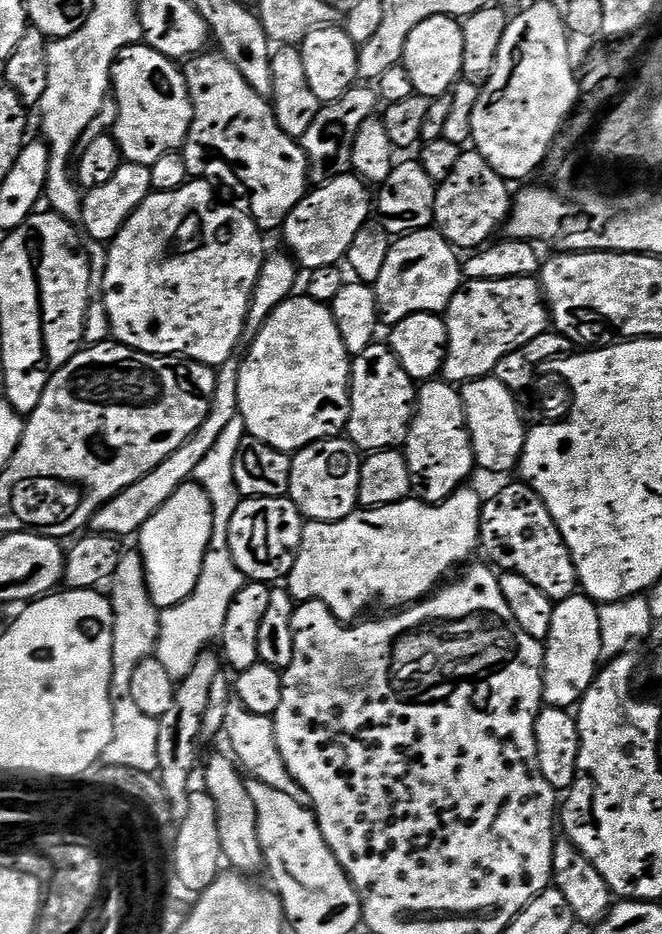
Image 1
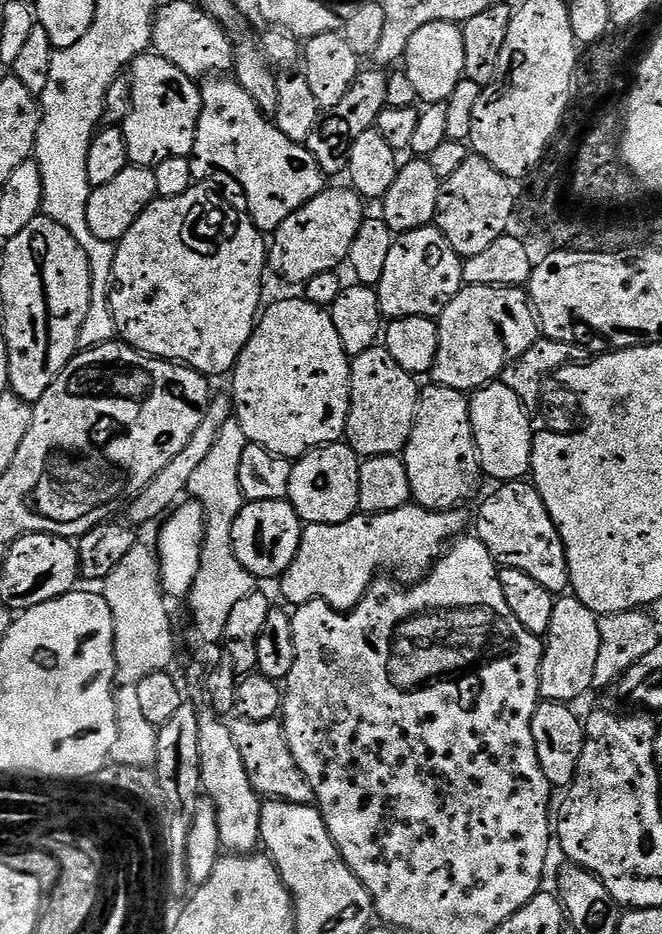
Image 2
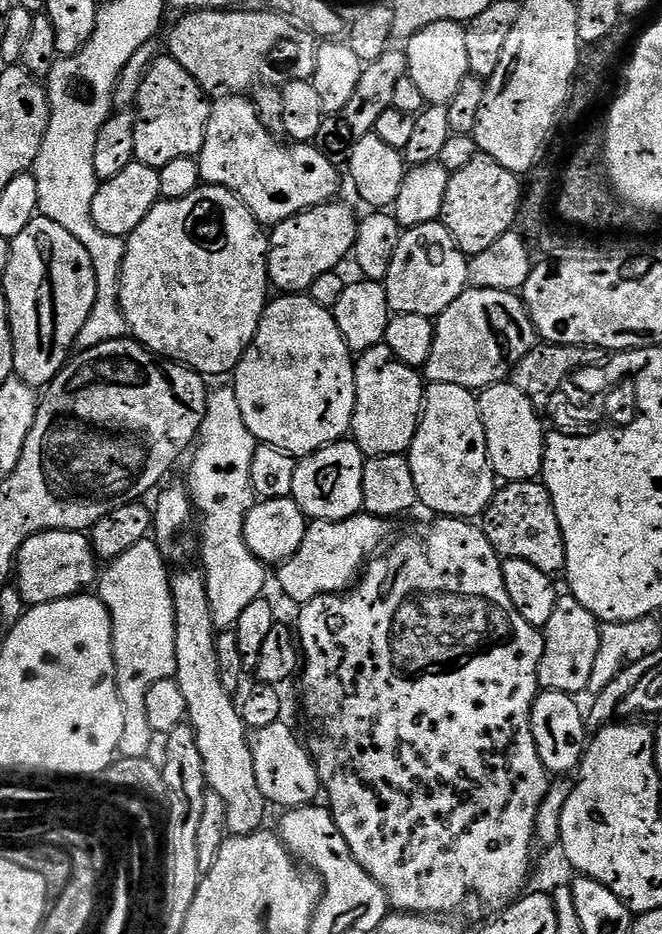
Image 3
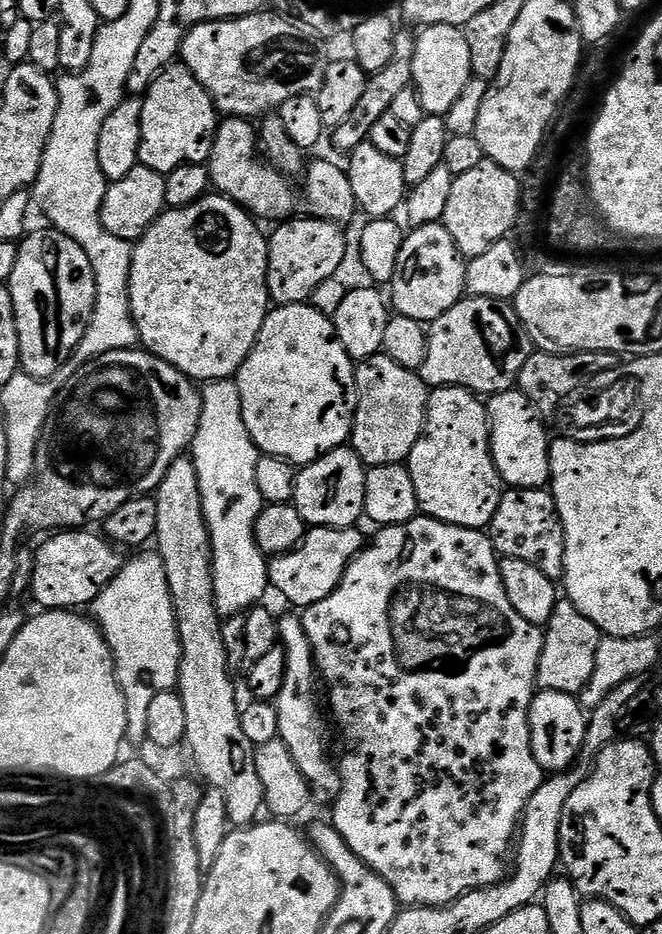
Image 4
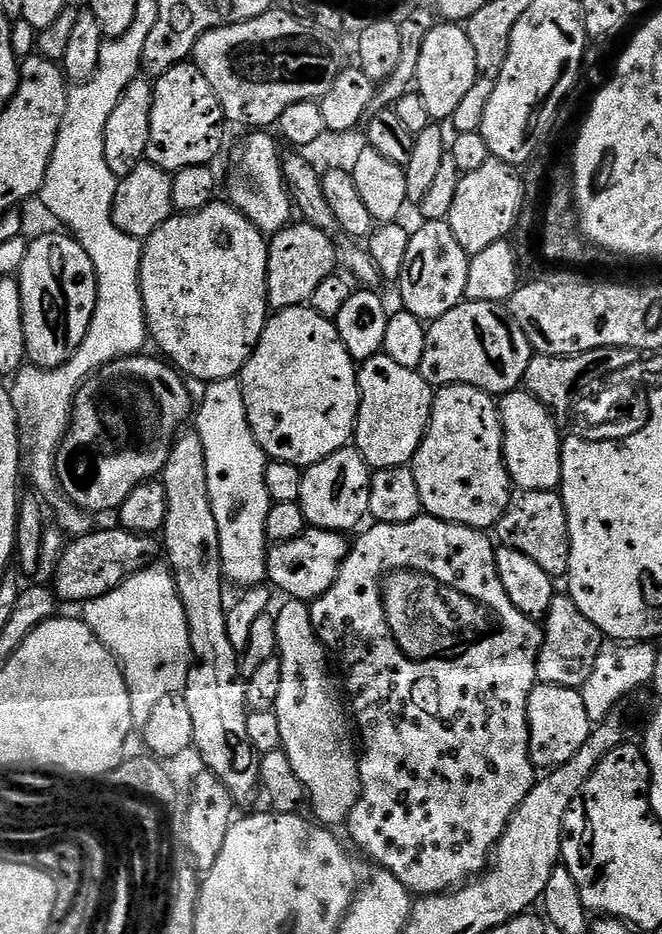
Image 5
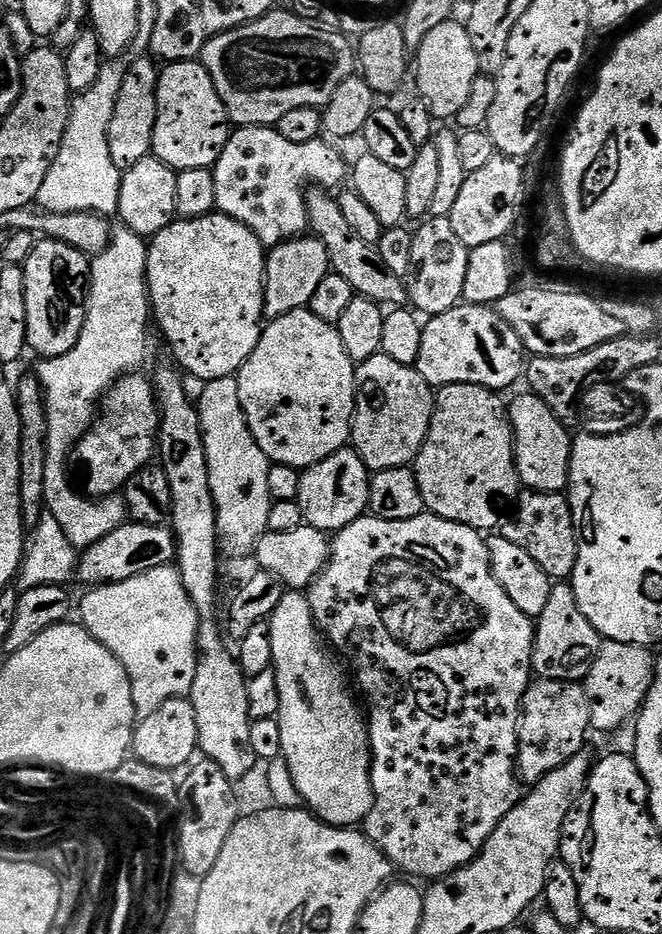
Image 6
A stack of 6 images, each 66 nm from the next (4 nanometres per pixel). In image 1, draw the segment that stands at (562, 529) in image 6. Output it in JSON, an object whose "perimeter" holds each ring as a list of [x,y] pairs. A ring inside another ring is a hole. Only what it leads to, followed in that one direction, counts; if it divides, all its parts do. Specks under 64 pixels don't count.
{"perimeter":[[[515,483],[506,485],[501,492],[496,492],[489,500],[487,497],[483,501],[480,509],[480,548],[482,552],[489,556],[487,559],[497,569],[522,574],[522,578],[527,578],[534,586],[538,586],[538,590],[542,590],[542,594],[546,594],[554,602],[577,595],[576,567],[554,518],[550,518],[550,510],[546,510],[542,498],[538,498],[538,494],[529,484]]]}

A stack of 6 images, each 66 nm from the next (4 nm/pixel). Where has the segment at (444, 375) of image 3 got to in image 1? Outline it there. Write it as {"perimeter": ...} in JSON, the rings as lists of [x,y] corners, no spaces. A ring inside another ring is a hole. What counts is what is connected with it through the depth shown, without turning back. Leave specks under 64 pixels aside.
{"perimeter":[[[536,276],[461,283],[443,317],[448,331],[448,353],[442,376],[449,384],[457,386],[493,375],[498,362],[506,358],[506,354],[526,346],[526,342],[538,338],[538,334],[550,328],[544,290]]]}

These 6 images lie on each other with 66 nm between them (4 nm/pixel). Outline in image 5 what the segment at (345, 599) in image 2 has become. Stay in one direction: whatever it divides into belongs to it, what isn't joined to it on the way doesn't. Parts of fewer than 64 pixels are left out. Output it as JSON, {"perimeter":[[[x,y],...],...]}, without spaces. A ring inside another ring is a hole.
{"perimeter":[[[305,527],[299,536],[290,541],[273,543],[268,549],[268,580],[271,587],[277,592],[285,592],[285,597],[293,600],[311,602],[318,599],[326,589],[336,581],[336,575],[340,573],[342,562],[350,551],[349,541],[344,541],[345,537],[339,532],[329,532],[327,528]]]}

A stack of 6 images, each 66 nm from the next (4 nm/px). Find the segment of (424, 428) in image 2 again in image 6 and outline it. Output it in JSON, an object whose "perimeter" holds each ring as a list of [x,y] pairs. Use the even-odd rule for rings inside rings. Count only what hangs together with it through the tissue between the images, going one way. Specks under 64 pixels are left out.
{"perimeter":[[[451,384],[445,388],[439,389],[435,393],[436,409],[432,411],[432,421],[430,422],[430,430],[426,434],[424,444],[420,447],[420,452],[416,455],[414,461],[414,471],[418,478],[418,486],[422,490],[422,498],[424,499],[425,509],[433,516],[441,516],[447,520],[453,520],[459,524],[465,524],[477,530],[485,530],[484,528],[492,528],[501,523],[502,515],[500,511],[504,507],[511,505],[513,501],[519,497],[522,491],[520,476],[516,473],[516,451],[512,445],[512,424],[508,420],[508,410],[505,401],[500,401],[495,391],[482,386],[474,386],[473,384]]]}

